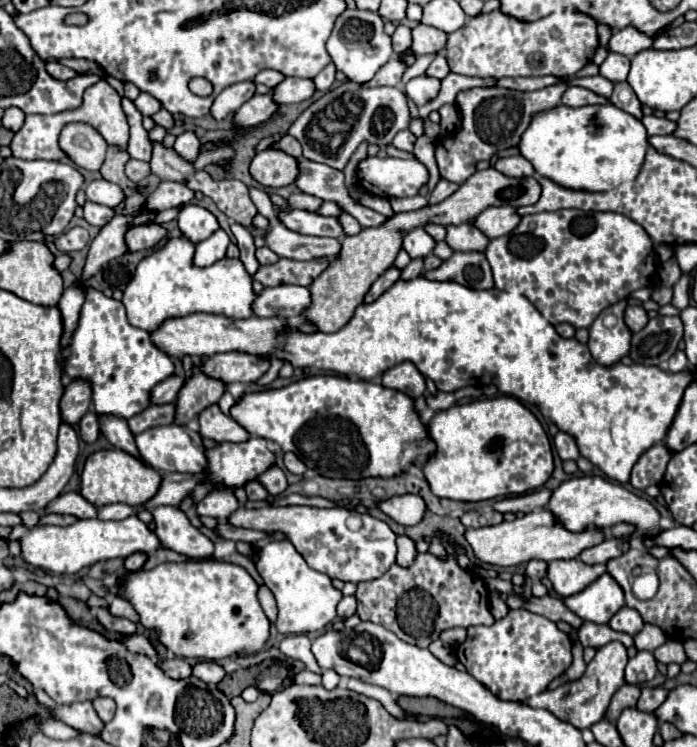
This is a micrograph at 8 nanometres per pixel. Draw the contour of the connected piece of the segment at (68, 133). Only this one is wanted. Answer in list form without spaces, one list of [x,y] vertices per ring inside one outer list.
[[[84,122],[66,124],[58,136],[58,146],[84,170],[100,170],[106,156],[106,140],[96,128]]]

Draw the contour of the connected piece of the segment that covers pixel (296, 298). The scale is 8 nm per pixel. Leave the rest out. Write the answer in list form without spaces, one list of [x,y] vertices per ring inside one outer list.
[[[282,284],[278,288],[264,288],[252,302],[254,316],[262,318],[284,318],[290,320],[310,306],[310,292],[302,286]]]

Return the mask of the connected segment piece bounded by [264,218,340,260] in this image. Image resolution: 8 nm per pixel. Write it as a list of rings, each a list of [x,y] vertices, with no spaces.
[[[270,218],[270,226],[264,234],[264,242],[274,254],[290,260],[314,260],[318,256],[336,258],[340,252],[340,240],[298,236],[298,232],[290,232],[276,218]]]

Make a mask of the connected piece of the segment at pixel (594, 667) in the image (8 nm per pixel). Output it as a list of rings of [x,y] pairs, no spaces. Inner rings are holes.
[[[608,642],[596,650],[596,656],[588,664],[582,678],[578,678],[574,682],[566,682],[566,684],[558,686],[556,690],[546,690],[530,700],[524,700],[524,704],[532,706],[532,708],[544,708],[544,710],[552,712],[556,718],[570,722],[578,730],[590,728],[592,724],[596,724],[604,718],[604,712],[606,712],[614,692],[624,684],[626,662],[628,662],[628,656],[626,656],[624,644],[622,642]]]

